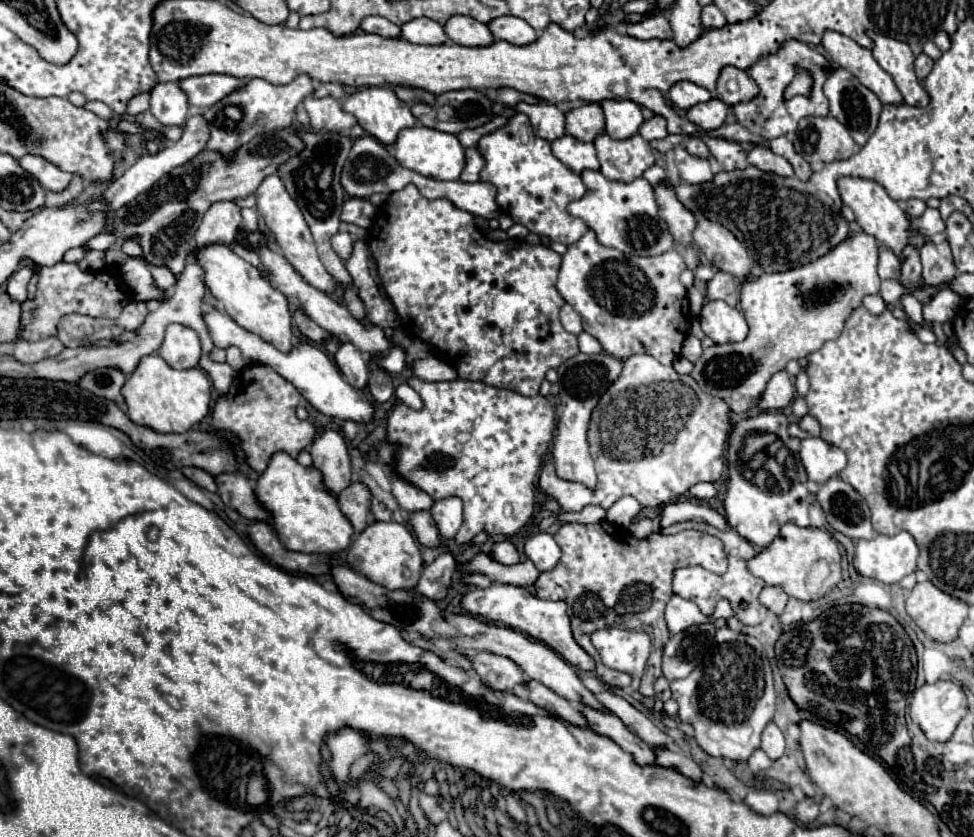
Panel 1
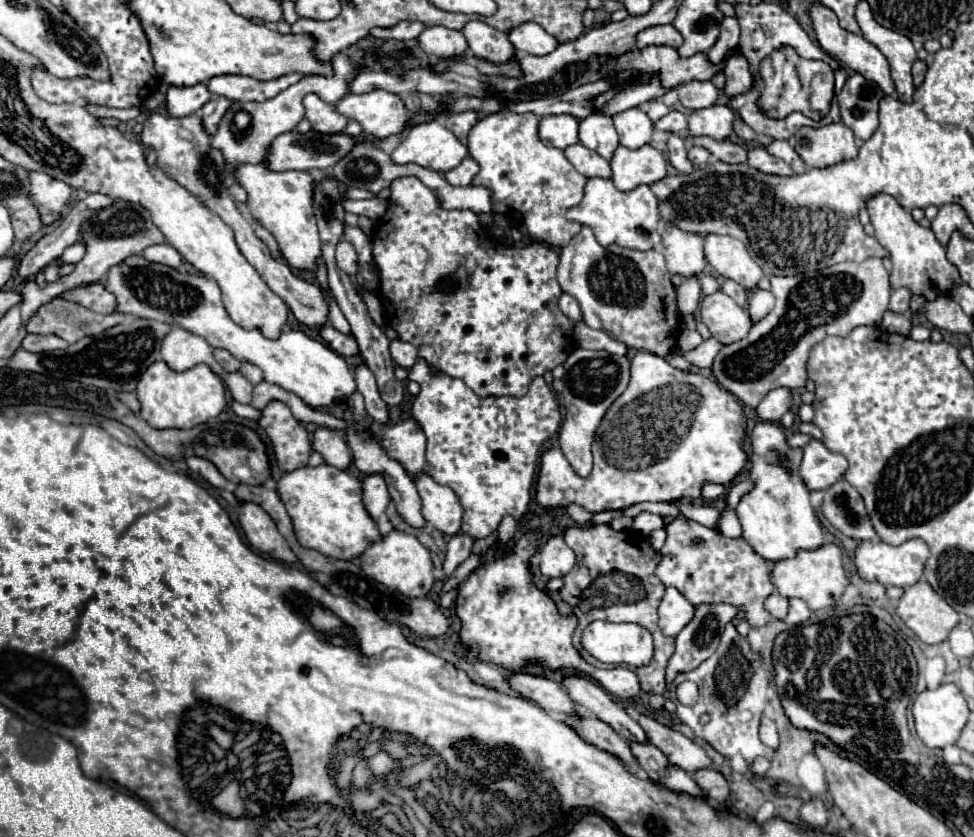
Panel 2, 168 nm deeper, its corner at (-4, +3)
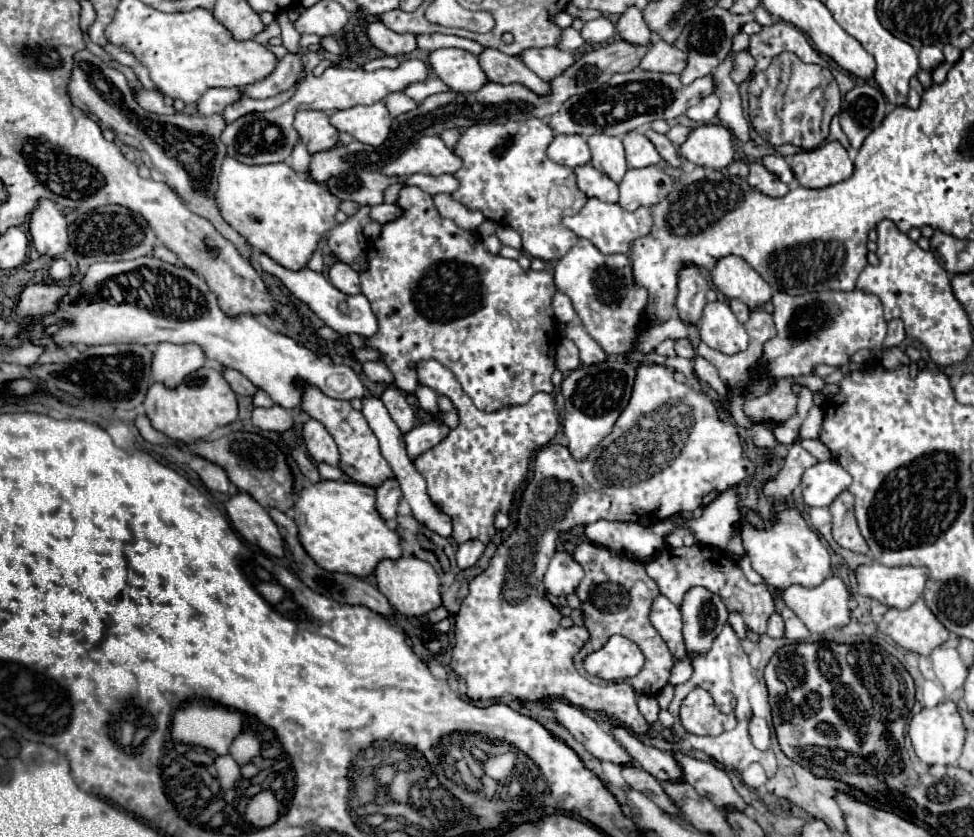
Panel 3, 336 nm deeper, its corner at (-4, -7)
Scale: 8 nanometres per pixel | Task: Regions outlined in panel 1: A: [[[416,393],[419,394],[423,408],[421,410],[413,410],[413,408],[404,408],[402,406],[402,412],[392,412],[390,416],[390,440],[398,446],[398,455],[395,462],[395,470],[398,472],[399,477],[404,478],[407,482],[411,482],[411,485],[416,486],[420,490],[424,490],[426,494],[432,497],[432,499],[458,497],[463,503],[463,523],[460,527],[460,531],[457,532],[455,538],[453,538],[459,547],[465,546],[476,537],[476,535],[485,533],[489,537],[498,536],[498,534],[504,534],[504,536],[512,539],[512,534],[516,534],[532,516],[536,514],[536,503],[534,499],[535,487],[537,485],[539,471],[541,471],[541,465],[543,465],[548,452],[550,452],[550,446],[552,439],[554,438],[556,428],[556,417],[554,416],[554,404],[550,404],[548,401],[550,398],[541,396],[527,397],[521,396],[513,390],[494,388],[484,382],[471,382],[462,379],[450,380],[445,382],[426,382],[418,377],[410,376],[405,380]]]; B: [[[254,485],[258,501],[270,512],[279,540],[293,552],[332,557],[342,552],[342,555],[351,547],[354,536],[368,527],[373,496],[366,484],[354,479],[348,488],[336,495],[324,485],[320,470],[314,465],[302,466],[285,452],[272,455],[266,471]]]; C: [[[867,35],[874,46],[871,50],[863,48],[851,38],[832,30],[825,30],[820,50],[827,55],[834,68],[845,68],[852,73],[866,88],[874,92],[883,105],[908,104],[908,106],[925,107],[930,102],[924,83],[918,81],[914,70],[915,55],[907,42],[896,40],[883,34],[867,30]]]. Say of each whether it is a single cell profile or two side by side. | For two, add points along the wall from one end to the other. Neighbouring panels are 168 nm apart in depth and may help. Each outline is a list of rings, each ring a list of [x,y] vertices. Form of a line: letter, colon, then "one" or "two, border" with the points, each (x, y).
A: one
B: two, border (337, 495), (338, 505), (351, 523), (355, 535)
C: two, border (871, 50), (875, 61), (893, 80), (903, 102)

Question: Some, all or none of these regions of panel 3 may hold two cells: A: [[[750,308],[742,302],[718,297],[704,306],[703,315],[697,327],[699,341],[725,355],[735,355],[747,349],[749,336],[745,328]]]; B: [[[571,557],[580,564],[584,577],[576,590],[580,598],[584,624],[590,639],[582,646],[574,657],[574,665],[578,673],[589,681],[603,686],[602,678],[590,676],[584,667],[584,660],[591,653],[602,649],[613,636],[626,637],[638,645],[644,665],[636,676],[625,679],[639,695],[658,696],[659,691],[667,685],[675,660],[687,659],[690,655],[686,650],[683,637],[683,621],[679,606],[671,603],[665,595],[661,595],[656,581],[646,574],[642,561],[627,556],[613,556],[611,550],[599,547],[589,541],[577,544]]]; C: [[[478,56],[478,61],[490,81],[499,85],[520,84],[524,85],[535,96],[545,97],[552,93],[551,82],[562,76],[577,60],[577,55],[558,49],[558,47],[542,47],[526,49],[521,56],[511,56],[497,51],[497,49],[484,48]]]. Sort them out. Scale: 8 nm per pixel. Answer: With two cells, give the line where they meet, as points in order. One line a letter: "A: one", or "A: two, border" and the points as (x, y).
A: two, border (729, 300), (729, 307), (735, 318), (744, 324)
B: two, border (660, 594), (651, 602), (648, 613), (649, 622), (675, 659)
C: two, border (520, 57), (531, 70), (550, 84)

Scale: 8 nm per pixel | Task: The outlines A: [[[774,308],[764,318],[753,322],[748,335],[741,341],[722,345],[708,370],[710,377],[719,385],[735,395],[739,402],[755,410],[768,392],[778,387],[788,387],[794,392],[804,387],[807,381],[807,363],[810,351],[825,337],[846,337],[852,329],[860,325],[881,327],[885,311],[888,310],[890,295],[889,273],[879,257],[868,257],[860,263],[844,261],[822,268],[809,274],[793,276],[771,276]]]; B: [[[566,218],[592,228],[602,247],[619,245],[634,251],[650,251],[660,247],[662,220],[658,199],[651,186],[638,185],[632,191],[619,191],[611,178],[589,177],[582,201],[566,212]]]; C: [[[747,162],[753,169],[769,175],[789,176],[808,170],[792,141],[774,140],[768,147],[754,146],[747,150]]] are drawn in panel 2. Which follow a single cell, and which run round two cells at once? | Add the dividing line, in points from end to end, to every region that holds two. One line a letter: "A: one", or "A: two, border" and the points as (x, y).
A: one
B: one
C: two, border (765, 149), (784, 160), (795, 173)

